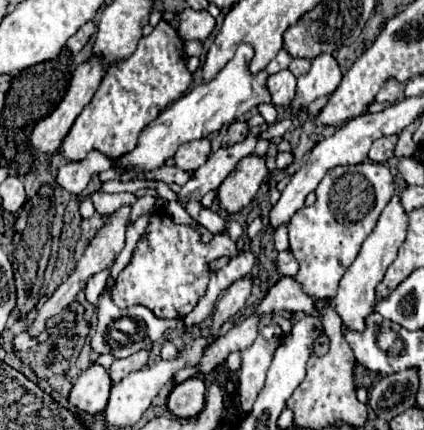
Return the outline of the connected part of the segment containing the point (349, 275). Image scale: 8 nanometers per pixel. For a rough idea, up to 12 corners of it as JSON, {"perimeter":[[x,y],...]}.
{"perimeter":[[394,195],[330,307],[364,331],[408,215]]}

